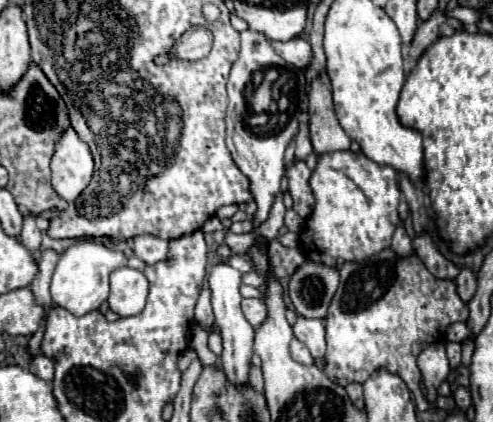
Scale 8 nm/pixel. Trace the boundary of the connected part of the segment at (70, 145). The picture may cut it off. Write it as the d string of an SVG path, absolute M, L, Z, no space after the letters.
M72 127L62 133L62 139L52 157L52 187L68 203L88 187L94 173L90 147L82 143Z

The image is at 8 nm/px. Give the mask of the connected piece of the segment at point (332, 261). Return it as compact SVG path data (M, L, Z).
M334 151L318 159L310 187L316 205L302 227L298 243L306 259L322 261L338 269L344 261L362 261L390 245L394 227L400 219L400 189L392 167L382 167L362 153L354 155L352 151Z

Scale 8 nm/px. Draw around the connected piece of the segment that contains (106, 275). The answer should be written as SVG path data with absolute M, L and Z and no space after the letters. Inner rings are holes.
M78 239L58 259L58 265L50 283L52 301L74 315L86 315L98 309L110 295L110 273L124 267L124 261L126 257L122 251L116 251L94 239Z

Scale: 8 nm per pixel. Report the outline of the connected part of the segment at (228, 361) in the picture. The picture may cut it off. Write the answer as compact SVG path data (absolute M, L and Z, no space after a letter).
M216 263L208 275L208 285L212 291L212 307L216 315L216 327L220 329L220 335L224 339L224 351L222 351L222 367L232 383L248 383L248 369L250 369L250 355L252 355L252 341L254 341L254 329L244 319L244 313L240 309L240 285L242 285L242 273L228 263Z

